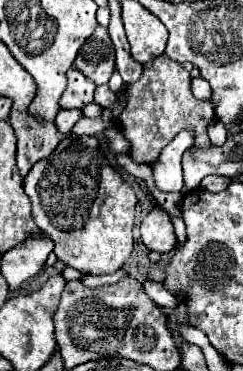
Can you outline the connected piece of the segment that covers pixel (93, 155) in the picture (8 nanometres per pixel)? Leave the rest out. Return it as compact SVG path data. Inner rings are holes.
M63 136L53 154L39 160L25 178L35 224L55 242L57 258L83 276L117 272L133 252L133 220L137 196L121 180L93 136ZM95 188L95 192L93 192Z

